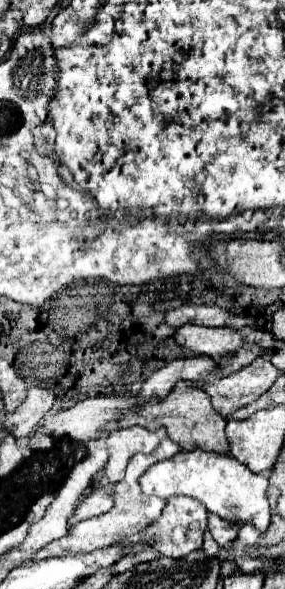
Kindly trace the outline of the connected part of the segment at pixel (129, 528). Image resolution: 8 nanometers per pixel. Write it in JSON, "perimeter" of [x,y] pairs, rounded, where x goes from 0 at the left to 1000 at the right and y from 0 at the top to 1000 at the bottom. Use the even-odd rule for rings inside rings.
{"perimeter":[[[579,744],[551,764],[537,764],[537,771],[474,771],[460,781],[453,781],[453,791],[446,791],[446,805],[425,818],[404,822],[404,859],[361,873],[361,876],[340,876],[340,879],[312,879],[312,883],[291,883],[291,886],[270,886],[263,893],[242,896],[242,907],[214,917],[193,917],[186,924],[172,924],[165,930],[151,930],[144,937],[123,941],[123,947],[165,947],[165,944],[214,944],[214,941],[305,941],[305,937],[326,937],[326,934],[347,934],[347,930],[375,930],[404,920],[425,920],[439,917],[446,910],[467,910],[467,907],[488,907],[495,900],[509,900],[509,893],[523,893],[537,883],[551,883],[565,876],[565,866],[579,862],[579,849],[551,846],[551,842],[509,842],[495,835],[495,825],[488,825],[488,808],[523,795],[537,791],[544,784],[558,781],[579,781],[579,778],[600,778],[614,774],[621,767],[635,767],[628,754],[600,750],[593,744]]]}

